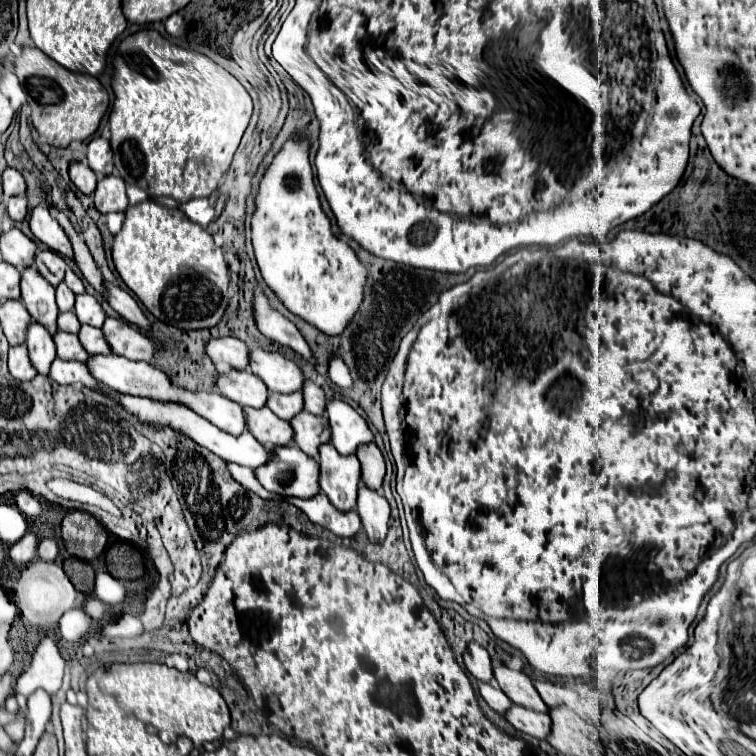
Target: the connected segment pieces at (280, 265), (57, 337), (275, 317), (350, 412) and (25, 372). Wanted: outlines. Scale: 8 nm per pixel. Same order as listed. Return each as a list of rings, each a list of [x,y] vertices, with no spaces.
[[[287,140],[283,150],[275,156],[273,164],[267,168],[257,196],[257,212],[251,222],[255,258],[261,268],[263,280],[275,290],[283,304],[309,324],[317,326],[321,332],[335,336],[355,316],[359,304],[363,302],[363,284],[367,280],[367,270],[353,254],[345,242],[337,242],[329,228],[329,218],[321,210],[319,196],[313,184],[313,174],[309,166],[309,144]]]
[[[55,332],[53,342],[57,346],[57,356],[61,360],[77,360],[87,362],[87,352],[83,352],[83,346],[79,344],[79,338],[69,332]]]
[[[255,294],[253,310],[255,310],[255,318],[257,318],[257,328],[261,330],[263,336],[271,338],[273,342],[277,342],[281,346],[293,348],[305,360],[315,362],[313,352],[311,352],[309,344],[305,342],[305,338],[301,336],[301,332],[297,330],[297,326],[291,320],[287,320],[281,312],[271,308],[269,300],[263,294]]]
[[[333,400],[327,404],[325,416],[331,422],[331,442],[343,456],[357,454],[359,446],[373,442],[373,432],[369,430],[365,418],[361,418],[347,402]]]
[[[25,344],[9,348],[9,372],[17,380],[33,380],[37,376],[37,370],[33,368],[33,364],[29,360]]]

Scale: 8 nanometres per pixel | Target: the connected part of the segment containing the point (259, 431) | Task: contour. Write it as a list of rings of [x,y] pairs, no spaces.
[[[243,408],[247,412],[247,430],[257,436],[259,442],[279,448],[293,444],[293,428],[287,420],[281,420],[277,414],[271,412],[271,408]]]

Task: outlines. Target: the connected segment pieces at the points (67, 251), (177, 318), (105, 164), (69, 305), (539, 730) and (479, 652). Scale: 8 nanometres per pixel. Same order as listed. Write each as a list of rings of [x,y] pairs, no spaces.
[[[35,206],[29,214],[29,228],[37,240],[47,244],[53,252],[71,258],[71,244],[67,244],[65,232],[55,224],[45,206]]]
[[[153,200],[129,206],[123,228],[113,242],[113,262],[123,282],[135,292],[145,308],[165,324],[183,330],[203,330],[217,326],[223,318],[223,312],[229,304],[229,268],[223,250],[213,242],[213,236],[205,228],[191,222],[179,208],[165,208]]]
[[[93,138],[87,146],[87,160],[95,174],[109,176],[113,172],[113,154],[105,138]]]
[[[61,282],[61,284],[57,286],[57,306],[59,306],[59,310],[61,310],[61,312],[73,310],[73,304],[75,304],[75,294],[67,288],[65,282]]]
[[[513,704],[505,716],[515,730],[523,732],[523,734],[529,734],[533,738],[539,738],[539,740],[545,740],[551,732],[551,718],[549,714],[541,714],[541,712],[533,712],[533,710],[527,710],[523,706],[517,706]]]
[[[471,642],[469,644],[469,656],[463,656],[467,670],[479,680],[479,682],[493,682],[493,668],[491,658],[485,648]]]

